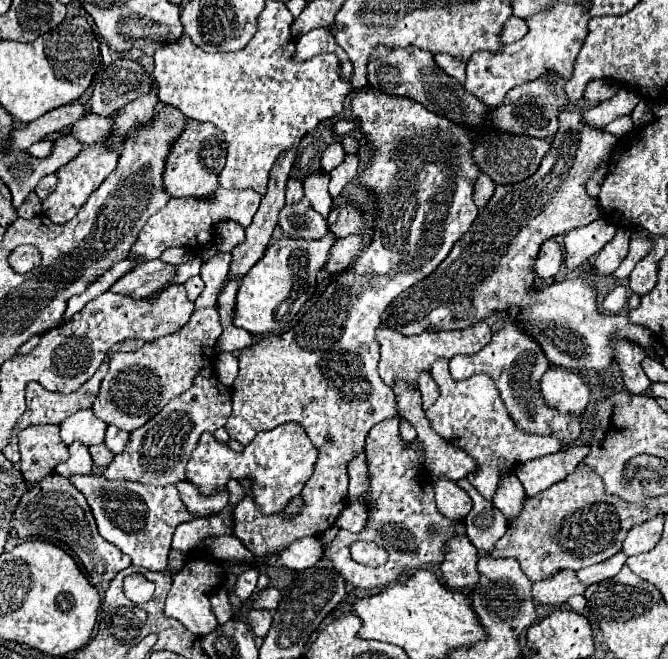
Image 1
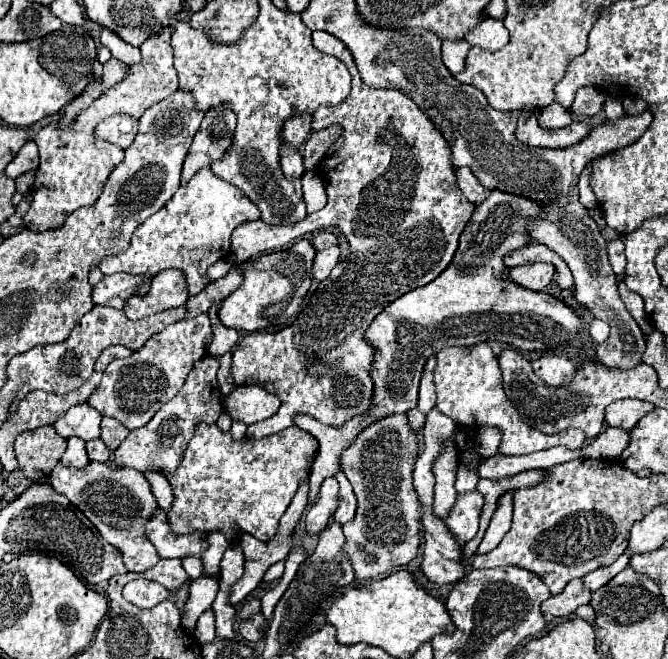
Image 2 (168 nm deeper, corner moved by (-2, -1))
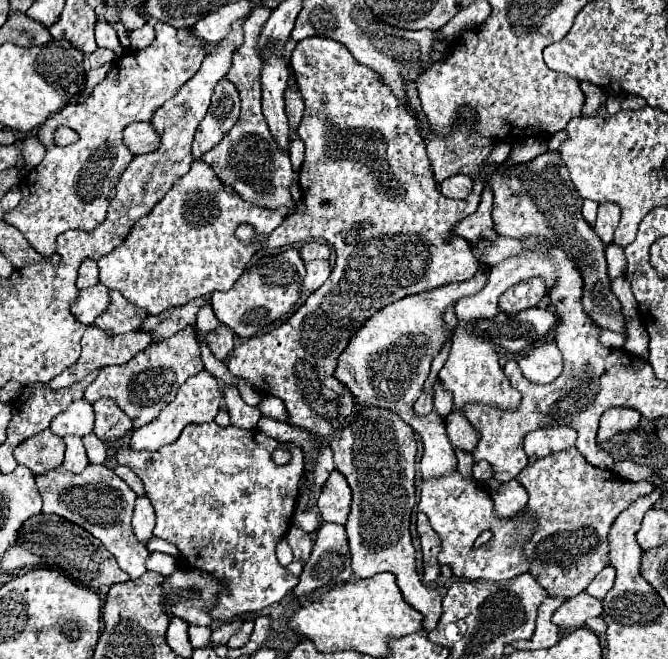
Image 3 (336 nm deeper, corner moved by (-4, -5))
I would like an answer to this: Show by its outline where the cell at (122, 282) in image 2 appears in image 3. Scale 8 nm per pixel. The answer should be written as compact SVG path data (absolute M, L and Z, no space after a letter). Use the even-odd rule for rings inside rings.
M97 283L79 293L79 299L75 301L75 305L71 305L71 311L81 323L89 325L107 309L109 301L111 301L111 289Z

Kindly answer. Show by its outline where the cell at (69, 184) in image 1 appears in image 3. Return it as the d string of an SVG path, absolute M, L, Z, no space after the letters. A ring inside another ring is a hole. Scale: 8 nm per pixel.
M157 21L153 29L155 41L147 49L127 53L113 61L111 73L107 73L107 79L93 89L85 103L77 107L63 107L37 131L37 139L45 147L45 159L21 181L21 203L7 213L5 221L15 225L43 255L51 255L55 251L55 239L63 231L93 231L103 223L107 205L115 193L115 181L119 181L121 173L133 159L121 137L125 125L133 121L149 121L153 113L201 67L205 57L201 45L179 43L175 35L177 29L167 23ZM59 125L75 129L79 133L79 141L69 147L57 147L53 133Z

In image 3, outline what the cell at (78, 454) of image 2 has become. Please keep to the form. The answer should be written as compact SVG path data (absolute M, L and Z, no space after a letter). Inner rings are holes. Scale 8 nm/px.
M65 437L65 445L67 445L67 451L65 451L63 467L71 473L81 473L89 463L83 441L79 437Z

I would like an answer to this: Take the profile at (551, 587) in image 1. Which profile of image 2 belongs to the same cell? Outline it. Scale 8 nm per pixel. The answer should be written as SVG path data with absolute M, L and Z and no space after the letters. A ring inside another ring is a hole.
M573 579L563 593L549 597L543 605L541 611L549 613L553 617L567 617L577 611L577 607L587 605L591 601L591 591L581 583L581 579Z

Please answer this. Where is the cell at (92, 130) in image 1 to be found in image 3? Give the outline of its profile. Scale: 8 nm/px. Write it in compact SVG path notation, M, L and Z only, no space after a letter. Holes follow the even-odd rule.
M129 123L123 129L123 141L133 155L149 153L151 149L159 147L159 135L151 123Z

